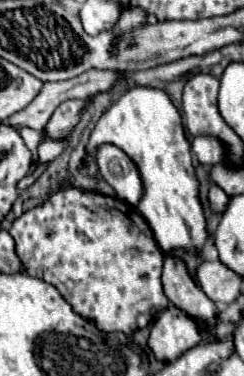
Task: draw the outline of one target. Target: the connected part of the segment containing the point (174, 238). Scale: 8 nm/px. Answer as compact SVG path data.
M133 87L121 95L113 107L97 121L87 153L95 155L99 145L113 143L123 149L139 169L143 181L143 197L137 211L149 223L155 241L163 253L185 251L201 255L209 233L199 199L199 179L191 161L191 145L185 139L181 115L163 89Z

